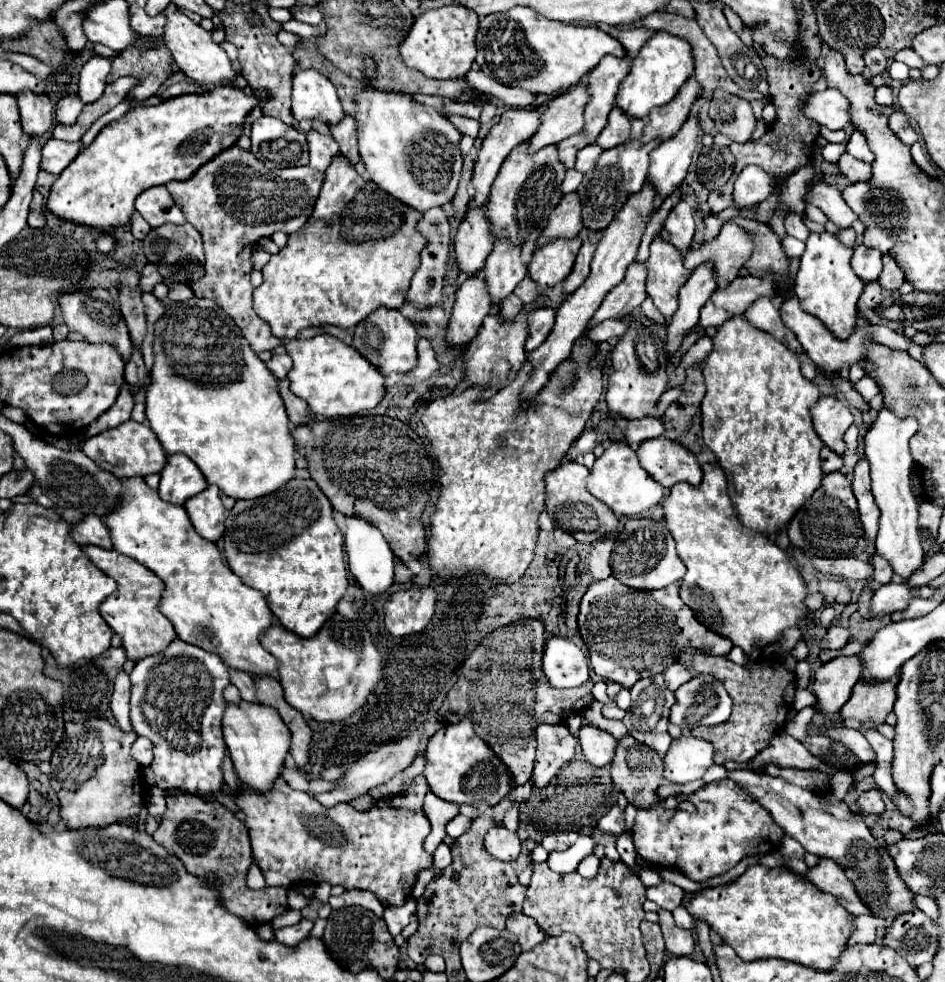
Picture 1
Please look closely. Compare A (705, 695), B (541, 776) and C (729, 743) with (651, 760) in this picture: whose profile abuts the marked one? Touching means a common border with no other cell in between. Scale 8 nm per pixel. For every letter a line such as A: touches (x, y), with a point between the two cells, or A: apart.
A: apart
B: apart
C: apart

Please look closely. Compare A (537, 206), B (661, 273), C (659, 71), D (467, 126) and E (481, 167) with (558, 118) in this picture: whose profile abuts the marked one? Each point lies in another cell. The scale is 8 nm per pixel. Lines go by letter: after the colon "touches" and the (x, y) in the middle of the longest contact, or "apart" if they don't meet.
A: touches (539, 149)
B: apart
C: apart
D: apart
E: touches (539, 123)

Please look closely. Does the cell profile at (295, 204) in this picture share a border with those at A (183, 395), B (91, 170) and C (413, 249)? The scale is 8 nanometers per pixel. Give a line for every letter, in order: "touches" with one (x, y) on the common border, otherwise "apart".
A: touches (232, 321)
B: touches (201, 166)
C: touches (262, 318)

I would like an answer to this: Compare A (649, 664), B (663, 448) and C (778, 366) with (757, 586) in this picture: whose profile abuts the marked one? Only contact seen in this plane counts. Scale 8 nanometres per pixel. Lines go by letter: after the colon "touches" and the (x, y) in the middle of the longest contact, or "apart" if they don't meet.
A: touches (699, 619)
B: touches (689, 483)
C: touches (734, 508)

